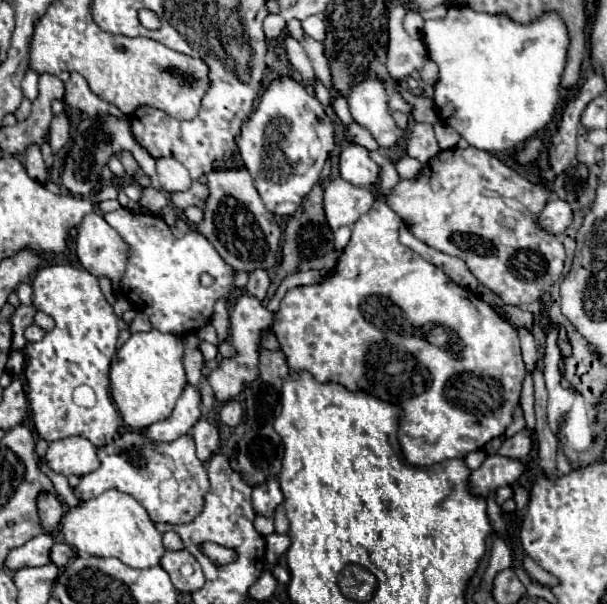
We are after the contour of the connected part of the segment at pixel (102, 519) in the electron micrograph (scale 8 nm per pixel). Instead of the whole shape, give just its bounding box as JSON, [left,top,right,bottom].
[61,489,165,569]

